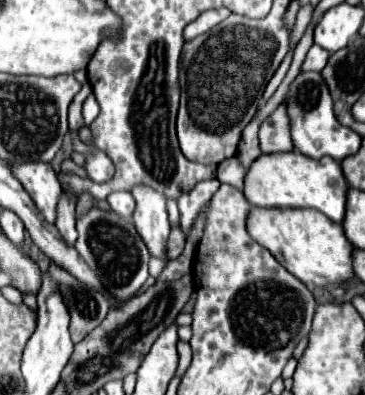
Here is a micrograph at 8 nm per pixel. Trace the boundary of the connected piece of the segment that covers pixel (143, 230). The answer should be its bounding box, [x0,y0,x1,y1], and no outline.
[134,190,170,262]

